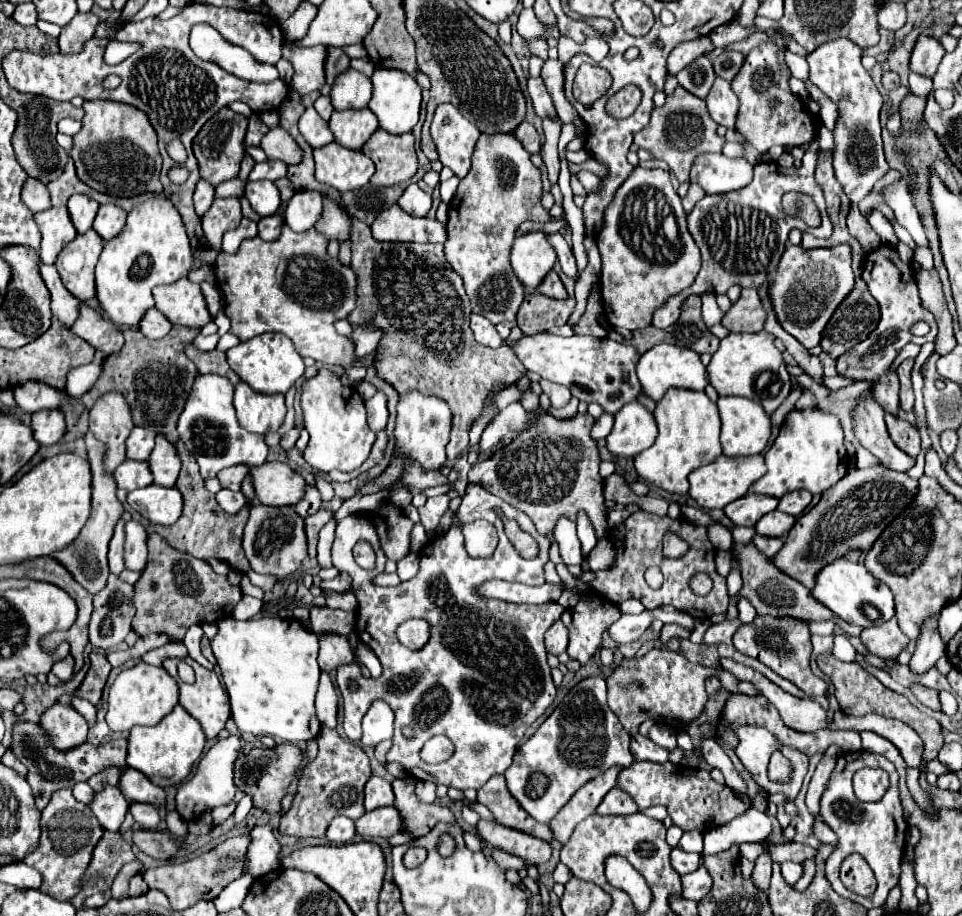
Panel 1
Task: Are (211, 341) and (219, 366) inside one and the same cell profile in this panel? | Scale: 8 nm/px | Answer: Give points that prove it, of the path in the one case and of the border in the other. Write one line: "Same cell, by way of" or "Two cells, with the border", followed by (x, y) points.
Two cells, with the border (192, 344), (197, 350), (203, 352), (208, 352), (216, 349)

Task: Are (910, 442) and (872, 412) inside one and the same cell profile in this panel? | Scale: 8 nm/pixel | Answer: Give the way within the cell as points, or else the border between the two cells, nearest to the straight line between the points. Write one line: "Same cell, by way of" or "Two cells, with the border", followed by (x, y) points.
Two cells, with the border (886, 413), (884, 415), (886, 427), (895, 446), (905, 454), (916, 458)

